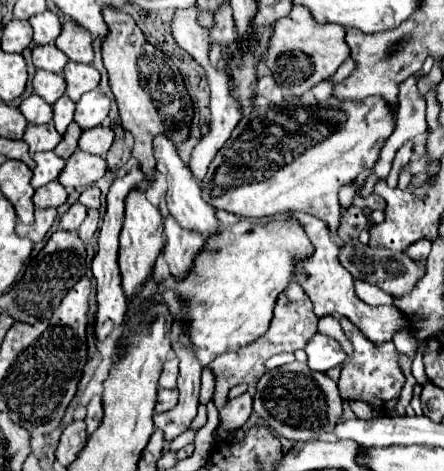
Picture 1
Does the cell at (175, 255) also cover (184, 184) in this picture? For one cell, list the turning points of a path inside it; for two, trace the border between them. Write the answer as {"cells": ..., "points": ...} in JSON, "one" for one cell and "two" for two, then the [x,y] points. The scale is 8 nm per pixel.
{"cells":"two","points":[[170,215],[176,218],[177,223],[180,223],[181,227],[189,228],[189,231],[199,232],[205,239]]}

